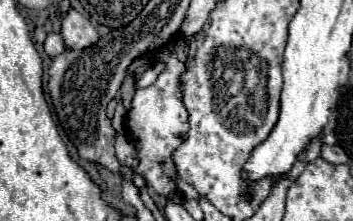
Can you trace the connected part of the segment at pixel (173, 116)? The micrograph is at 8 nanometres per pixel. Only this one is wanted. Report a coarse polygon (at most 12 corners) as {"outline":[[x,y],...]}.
{"outline":[[187,43],[151,53],[165,71],[137,89],[127,131],[137,173],[175,197],[173,149],[189,129],[179,75]]}

